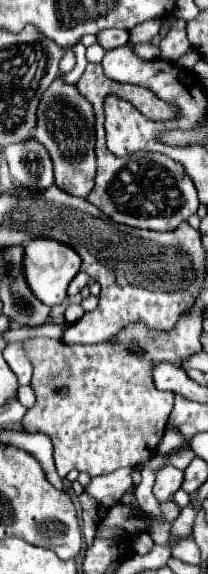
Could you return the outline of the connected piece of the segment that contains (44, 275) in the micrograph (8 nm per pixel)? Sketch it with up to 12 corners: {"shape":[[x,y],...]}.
{"shape":[[54,239],[24,247],[26,279],[46,305],[68,297],[80,255]]}

